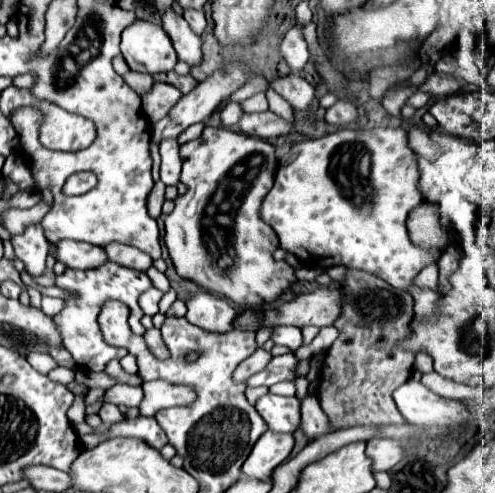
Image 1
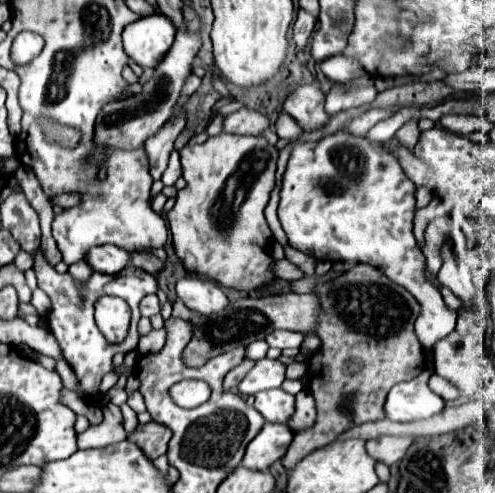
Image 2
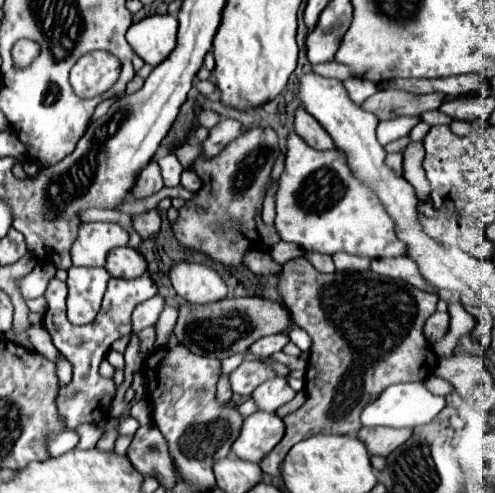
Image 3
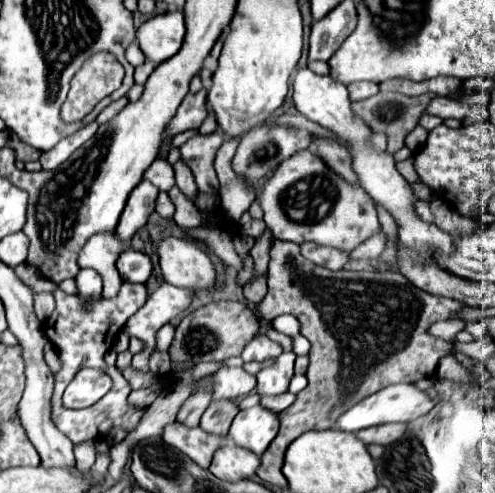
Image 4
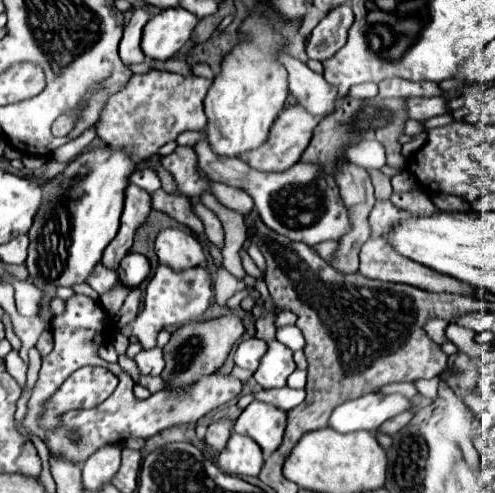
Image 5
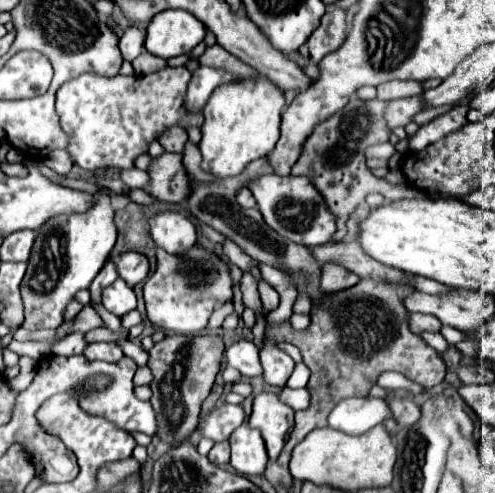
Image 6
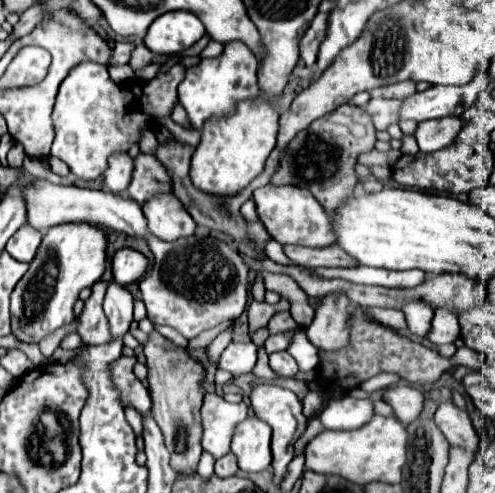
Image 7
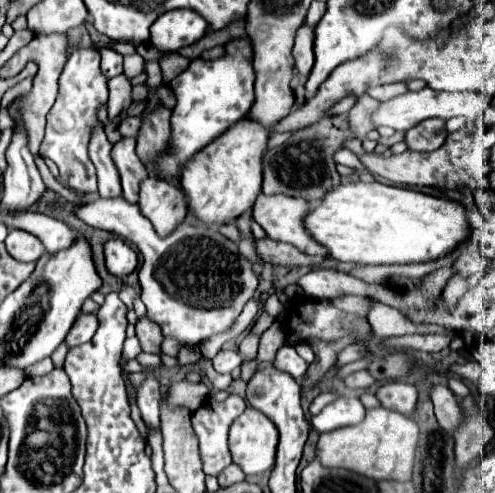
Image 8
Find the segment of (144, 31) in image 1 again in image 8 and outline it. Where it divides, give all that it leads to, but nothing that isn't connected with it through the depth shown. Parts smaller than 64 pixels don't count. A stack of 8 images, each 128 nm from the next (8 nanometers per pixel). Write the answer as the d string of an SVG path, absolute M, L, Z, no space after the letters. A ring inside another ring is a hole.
M172 10L172 12L166 12L164 16L160 16L152 28L150 28L150 42L156 50L162 50L162 52L176 52L180 50L182 46L190 46L194 42L198 42L204 34L206 34L206 28L208 28L208 22L198 14L198 12L192 12L192 10Z

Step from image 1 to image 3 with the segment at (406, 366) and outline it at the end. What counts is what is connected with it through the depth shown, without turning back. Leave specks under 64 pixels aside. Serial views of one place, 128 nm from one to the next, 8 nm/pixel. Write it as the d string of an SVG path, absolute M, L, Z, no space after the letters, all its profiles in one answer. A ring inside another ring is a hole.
M298 256L282 266L280 280L278 280L278 292L280 292L280 302L286 306L290 312L292 324L300 326L306 330L312 338L312 348L310 348L310 358L308 358L308 368L306 368L306 402L292 414L284 416L284 426L286 434L276 444L276 448L264 456L260 462L260 468L268 476L280 476L280 464L288 450L312 436L312 434L352 434L360 430L358 416L366 404L376 400L376 396L398 382L414 382L414 380L424 380L426 378L426 368L428 376L434 374L436 370L436 354L430 354L430 344L422 334L424 322L436 312L438 296L432 292L418 290L416 286L408 284L402 278L390 278L376 274L372 270L364 272L346 272L346 286L344 286L344 274L334 272L334 274L322 274L318 272L304 256Z

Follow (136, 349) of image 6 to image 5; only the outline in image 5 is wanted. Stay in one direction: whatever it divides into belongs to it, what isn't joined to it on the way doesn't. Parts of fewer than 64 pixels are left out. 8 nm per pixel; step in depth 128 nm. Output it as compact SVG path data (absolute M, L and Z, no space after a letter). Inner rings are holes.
M160 348L142 350L134 360L136 360L136 366L140 368L140 374L160 374L160 370L164 368L164 360L162 360L162 350Z

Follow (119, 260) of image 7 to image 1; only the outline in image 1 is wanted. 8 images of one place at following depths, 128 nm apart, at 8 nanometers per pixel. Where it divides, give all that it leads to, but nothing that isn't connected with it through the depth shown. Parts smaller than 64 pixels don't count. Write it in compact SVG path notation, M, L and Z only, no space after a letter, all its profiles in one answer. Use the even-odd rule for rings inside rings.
M62 240L54 246L56 246L56 258L74 270L100 268L108 262L108 256L104 248L100 246L92 246L86 242L74 242L74 240Z

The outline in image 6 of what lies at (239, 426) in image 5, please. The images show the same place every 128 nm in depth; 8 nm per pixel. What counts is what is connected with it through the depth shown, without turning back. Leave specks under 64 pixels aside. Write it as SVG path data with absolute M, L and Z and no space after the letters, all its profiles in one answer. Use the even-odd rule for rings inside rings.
M262 392L254 398L248 424L262 432L270 462L276 462L294 424L294 410L280 400L278 392Z

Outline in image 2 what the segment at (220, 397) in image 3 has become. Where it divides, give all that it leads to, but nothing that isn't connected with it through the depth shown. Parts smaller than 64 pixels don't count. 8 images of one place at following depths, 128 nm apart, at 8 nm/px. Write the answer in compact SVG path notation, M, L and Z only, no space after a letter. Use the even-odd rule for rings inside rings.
M244 360L242 364L238 364L236 368L232 368L226 378L224 378L224 386L238 386L238 382L244 378L244 374L254 366L252 360Z

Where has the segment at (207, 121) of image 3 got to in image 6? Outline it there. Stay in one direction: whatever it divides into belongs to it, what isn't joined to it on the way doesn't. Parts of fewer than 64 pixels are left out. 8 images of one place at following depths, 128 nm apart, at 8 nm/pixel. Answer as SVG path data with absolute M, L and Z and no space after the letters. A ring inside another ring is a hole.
M186 66L180 68L162 68L146 76L100 76L96 72L80 74L60 86L56 94L56 112L60 116L60 126L64 134L70 136L66 146L72 162L88 172L106 170L106 168L132 168L134 158L148 150L148 144L156 140L166 128L178 126L202 126L202 114L188 114L184 110L186 86L190 72Z

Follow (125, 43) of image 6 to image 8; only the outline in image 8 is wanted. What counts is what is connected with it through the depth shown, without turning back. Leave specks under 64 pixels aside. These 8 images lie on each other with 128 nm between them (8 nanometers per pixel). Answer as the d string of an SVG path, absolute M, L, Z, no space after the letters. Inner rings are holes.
M102 48L100 54L102 54L102 72L106 78L122 74L122 54L108 48Z

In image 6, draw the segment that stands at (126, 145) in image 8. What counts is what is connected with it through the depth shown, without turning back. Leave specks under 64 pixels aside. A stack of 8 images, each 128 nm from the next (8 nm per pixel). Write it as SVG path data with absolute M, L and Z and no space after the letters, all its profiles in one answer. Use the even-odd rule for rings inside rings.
M164 152L162 156L152 158L146 172L150 180L144 190L152 198L168 204L184 204L184 198L190 192L190 184L180 154Z

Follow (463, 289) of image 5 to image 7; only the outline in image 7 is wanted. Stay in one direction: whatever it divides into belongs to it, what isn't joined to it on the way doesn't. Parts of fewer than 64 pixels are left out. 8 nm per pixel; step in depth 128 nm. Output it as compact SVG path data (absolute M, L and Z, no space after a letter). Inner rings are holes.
M284 246L284 254L304 266L304 268L320 268L320 266L358 266L342 248L304 248L304 246Z

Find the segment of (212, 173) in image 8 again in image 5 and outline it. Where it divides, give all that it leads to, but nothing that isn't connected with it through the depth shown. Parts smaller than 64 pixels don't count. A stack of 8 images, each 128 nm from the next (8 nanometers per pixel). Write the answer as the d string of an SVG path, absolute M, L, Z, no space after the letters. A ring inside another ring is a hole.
M256 14L244 22L242 30L246 42L224 56L222 70L214 78L204 100L208 116L204 130L206 140L212 152L226 158L238 158L242 152L260 148L260 144L268 140L268 132L276 116L284 110L288 96L286 70L276 62L276 54L282 52L284 38L274 34Z

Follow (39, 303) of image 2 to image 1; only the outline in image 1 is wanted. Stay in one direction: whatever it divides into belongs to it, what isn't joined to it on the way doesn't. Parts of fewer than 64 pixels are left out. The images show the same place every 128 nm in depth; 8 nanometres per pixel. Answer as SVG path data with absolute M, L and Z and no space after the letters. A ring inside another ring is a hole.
M42 296L42 312L46 316L54 316L62 310L62 300L60 298L50 298L50 296Z

